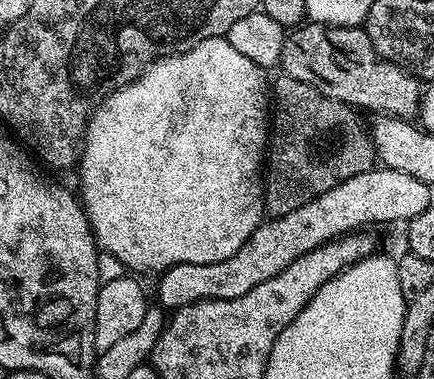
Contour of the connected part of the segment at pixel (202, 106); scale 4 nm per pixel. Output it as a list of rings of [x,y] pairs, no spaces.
[[[213,37],[196,43],[183,53],[173,53],[171,57],[161,57],[159,61],[149,65],[130,85],[111,93],[90,116],[86,125],[86,135],[80,154],[80,170],[82,169],[82,193],[80,200],[90,220],[90,230],[94,232],[94,240],[101,252],[116,255],[120,263],[131,274],[154,273],[161,275],[167,269],[180,263],[220,263],[240,247],[256,231],[256,227],[264,220],[264,158],[268,153],[268,122],[272,113],[268,108],[267,70],[262,69],[252,59],[240,55],[228,43],[225,37]]]

